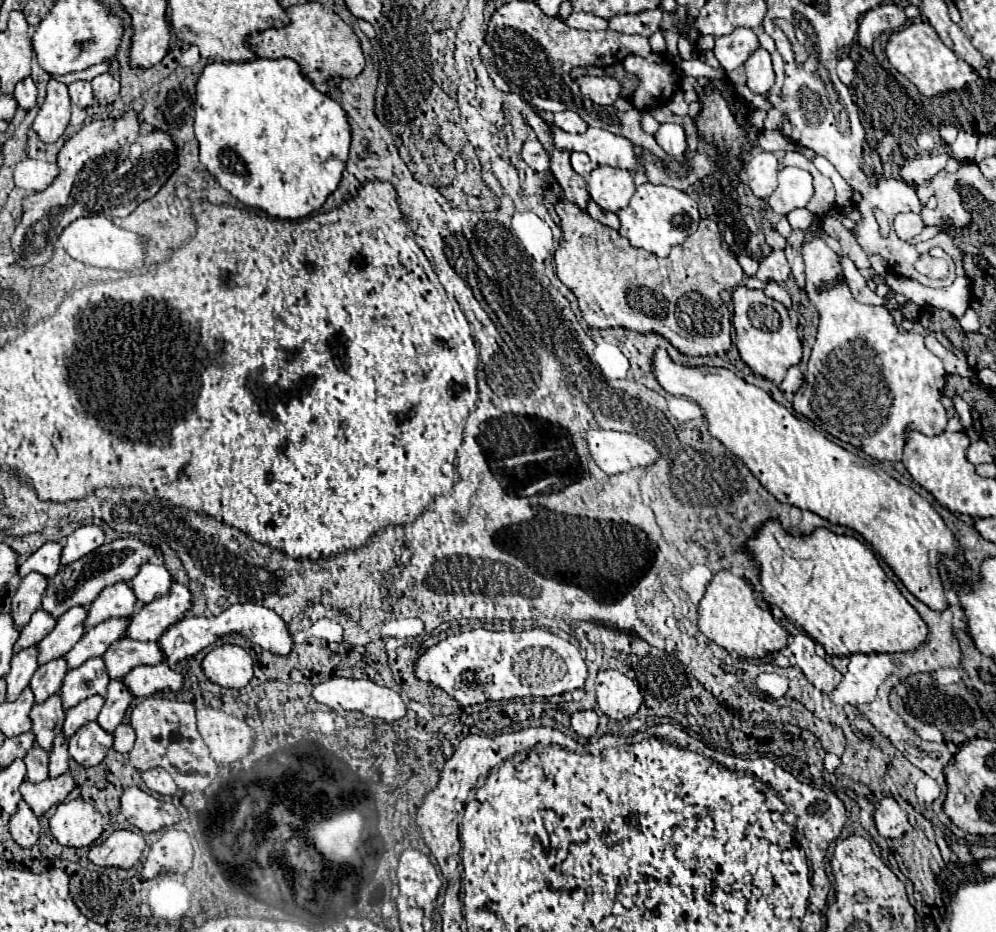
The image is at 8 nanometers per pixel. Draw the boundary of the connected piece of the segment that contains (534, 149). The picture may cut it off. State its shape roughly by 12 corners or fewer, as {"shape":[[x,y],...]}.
{"shape":[[537,137],[523,145],[525,163],[537,173],[549,171],[549,155]]}

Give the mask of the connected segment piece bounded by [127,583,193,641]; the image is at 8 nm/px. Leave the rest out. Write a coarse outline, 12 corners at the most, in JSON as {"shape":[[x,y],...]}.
{"shape":[[175,583],[131,617],[127,637],[157,641],[187,617],[191,591]]}

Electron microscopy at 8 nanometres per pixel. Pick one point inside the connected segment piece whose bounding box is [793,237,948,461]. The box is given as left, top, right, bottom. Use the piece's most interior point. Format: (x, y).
(870, 384)

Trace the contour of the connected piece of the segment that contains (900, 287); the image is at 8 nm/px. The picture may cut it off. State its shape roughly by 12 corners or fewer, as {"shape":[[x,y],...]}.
{"shape":[[887,273],[887,285],[917,305],[961,317],[971,303],[971,279],[929,289]]}

